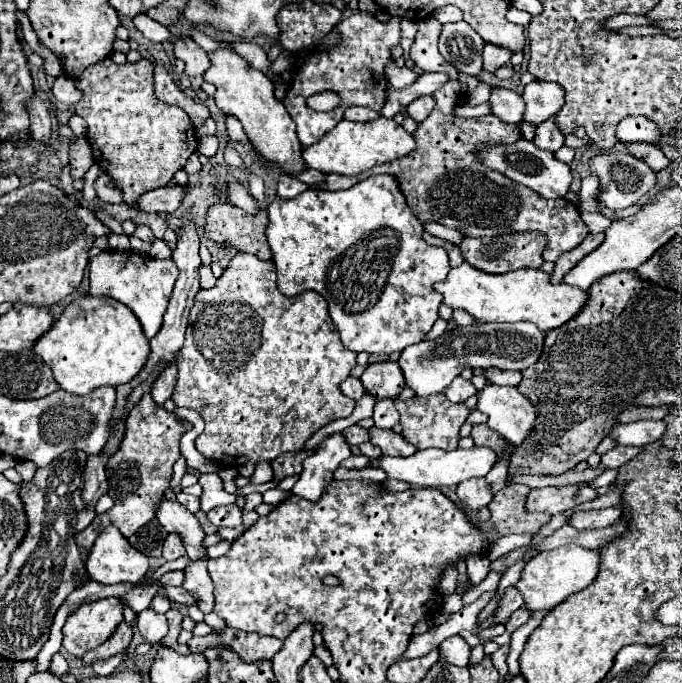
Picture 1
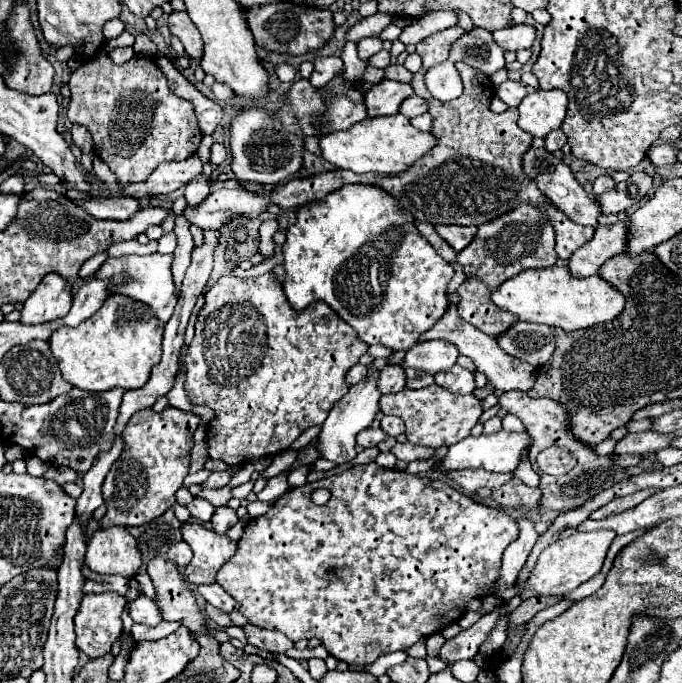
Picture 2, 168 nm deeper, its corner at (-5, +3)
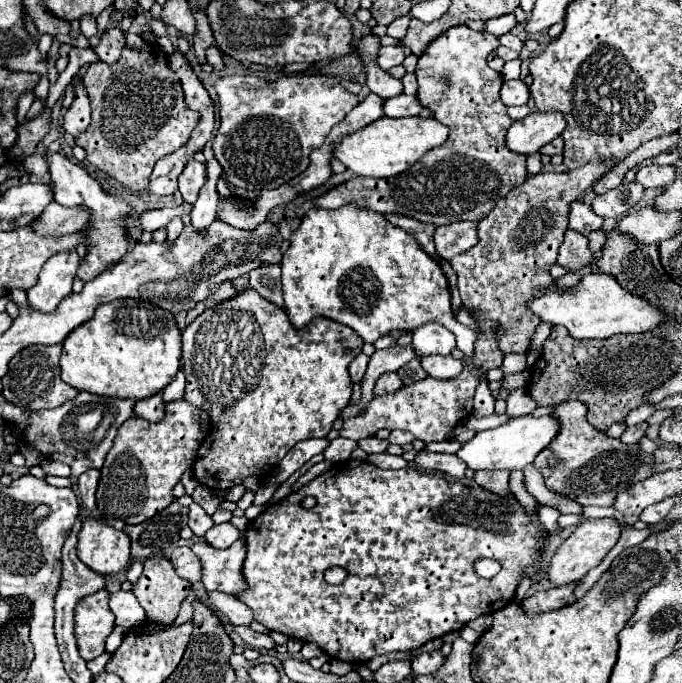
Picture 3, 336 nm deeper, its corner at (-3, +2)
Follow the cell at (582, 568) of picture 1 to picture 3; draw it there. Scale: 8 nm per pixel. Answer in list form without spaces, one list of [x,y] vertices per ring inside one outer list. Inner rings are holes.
[[[593,519],[593,521],[579,525],[571,533],[571,537],[567,537],[561,543],[561,547],[555,551],[555,555],[551,557],[549,569],[547,569],[549,583],[553,583],[555,587],[565,587],[565,585],[571,585],[583,579],[589,573],[589,569],[597,567],[601,559],[609,553],[609,549],[617,543],[619,533],[621,533],[621,527],[617,525],[615,519]]]

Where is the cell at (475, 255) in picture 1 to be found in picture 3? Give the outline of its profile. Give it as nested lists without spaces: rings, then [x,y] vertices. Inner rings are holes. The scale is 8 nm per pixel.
[[[609,163],[601,165],[585,165],[573,171],[565,173],[537,173],[529,177],[523,185],[515,187],[511,195],[497,201],[495,209],[477,223],[479,229],[479,243],[451,259],[453,269],[459,277],[459,295],[465,305],[465,309],[475,319],[495,319],[499,323],[499,349],[503,353],[525,353],[529,347],[529,339],[535,331],[535,327],[541,323],[541,319],[527,311],[527,301],[537,295],[539,287],[547,287],[551,283],[549,269],[557,261],[557,249],[563,241],[563,231],[567,229],[567,215],[569,205],[575,201],[589,185],[593,185],[603,173],[609,171]]]

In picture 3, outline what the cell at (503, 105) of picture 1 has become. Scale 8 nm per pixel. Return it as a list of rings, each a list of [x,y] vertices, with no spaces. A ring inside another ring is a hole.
[[[515,79],[515,81],[503,81],[501,87],[501,101],[509,107],[509,105],[525,105],[529,101],[529,87]]]

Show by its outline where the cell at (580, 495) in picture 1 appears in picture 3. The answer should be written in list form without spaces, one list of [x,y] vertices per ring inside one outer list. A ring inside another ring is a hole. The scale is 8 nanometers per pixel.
[[[563,401],[559,403],[551,415],[559,419],[559,435],[549,443],[549,449],[563,457],[563,463],[549,471],[543,467],[543,453],[533,461],[533,465],[541,471],[545,477],[545,487],[553,493],[559,493],[571,501],[577,501],[579,505],[599,505],[609,507],[615,501],[615,495],[629,489],[631,485],[647,479],[651,475],[651,455],[645,455],[639,451],[639,445],[625,445],[621,439],[611,439],[601,431],[595,431],[595,427],[587,421],[587,405],[581,401]]]

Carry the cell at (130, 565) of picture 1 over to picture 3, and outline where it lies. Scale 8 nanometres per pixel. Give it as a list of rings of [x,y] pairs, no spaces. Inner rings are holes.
[[[89,517],[79,531],[77,555],[95,573],[125,573],[131,561],[131,541],[127,533]]]

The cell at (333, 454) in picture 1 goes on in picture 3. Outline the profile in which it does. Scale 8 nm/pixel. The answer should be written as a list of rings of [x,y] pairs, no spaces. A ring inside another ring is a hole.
[[[389,347],[389,349],[383,349],[383,351],[375,351],[369,359],[369,365],[367,365],[367,371],[365,371],[365,377],[363,381],[359,383],[361,385],[361,399],[357,403],[349,403],[341,413],[339,413],[339,419],[351,419],[355,415],[361,415],[361,411],[367,411],[369,403],[373,401],[375,393],[375,383],[379,379],[379,375],[387,373],[387,371],[395,371],[399,367],[403,367],[405,363],[409,363],[413,357],[417,357],[413,353],[413,347]]]

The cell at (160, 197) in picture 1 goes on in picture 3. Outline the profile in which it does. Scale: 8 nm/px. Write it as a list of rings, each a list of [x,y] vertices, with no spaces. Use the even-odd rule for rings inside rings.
[[[51,201],[43,215],[35,221],[35,231],[39,235],[67,235],[75,231],[83,231],[87,223],[91,221],[91,213],[83,207],[63,207],[55,201]]]

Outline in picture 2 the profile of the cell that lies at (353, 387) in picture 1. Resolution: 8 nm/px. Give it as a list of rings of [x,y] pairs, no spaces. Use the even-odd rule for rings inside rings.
[[[355,364],[349,372],[347,372],[347,384],[349,386],[355,386],[363,376],[367,374],[367,366],[361,366],[361,364]]]

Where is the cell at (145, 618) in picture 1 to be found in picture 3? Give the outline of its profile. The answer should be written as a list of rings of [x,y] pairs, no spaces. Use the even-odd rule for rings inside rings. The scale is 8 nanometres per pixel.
[[[119,591],[113,593],[109,599],[109,607],[115,613],[115,625],[123,627],[137,627],[139,623],[147,621],[147,615],[143,607],[139,607],[139,601],[131,591]]]

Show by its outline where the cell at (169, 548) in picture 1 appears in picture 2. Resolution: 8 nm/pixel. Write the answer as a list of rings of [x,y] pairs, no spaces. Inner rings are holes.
[[[177,542],[177,544],[173,544],[173,546],[169,548],[167,556],[169,556],[169,560],[171,560],[173,564],[177,564],[179,568],[185,568],[185,566],[191,562],[193,552],[189,550],[189,544],[187,544],[187,542]]]

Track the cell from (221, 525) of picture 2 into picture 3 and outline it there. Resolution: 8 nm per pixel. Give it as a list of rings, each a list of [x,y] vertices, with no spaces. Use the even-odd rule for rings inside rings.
[[[219,523],[213,525],[207,533],[205,533],[205,541],[217,549],[225,549],[231,543],[235,543],[239,539],[239,529],[233,527],[231,523]]]

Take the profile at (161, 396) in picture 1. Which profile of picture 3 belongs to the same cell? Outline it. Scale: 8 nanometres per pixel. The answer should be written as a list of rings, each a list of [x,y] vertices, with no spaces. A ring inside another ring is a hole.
[[[155,393],[147,399],[141,399],[141,401],[135,401],[135,413],[137,417],[143,417],[151,423],[155,421],[161,421],[163,419],[163,411],[165,411],[165,403],[161,399],[161,393]]]

